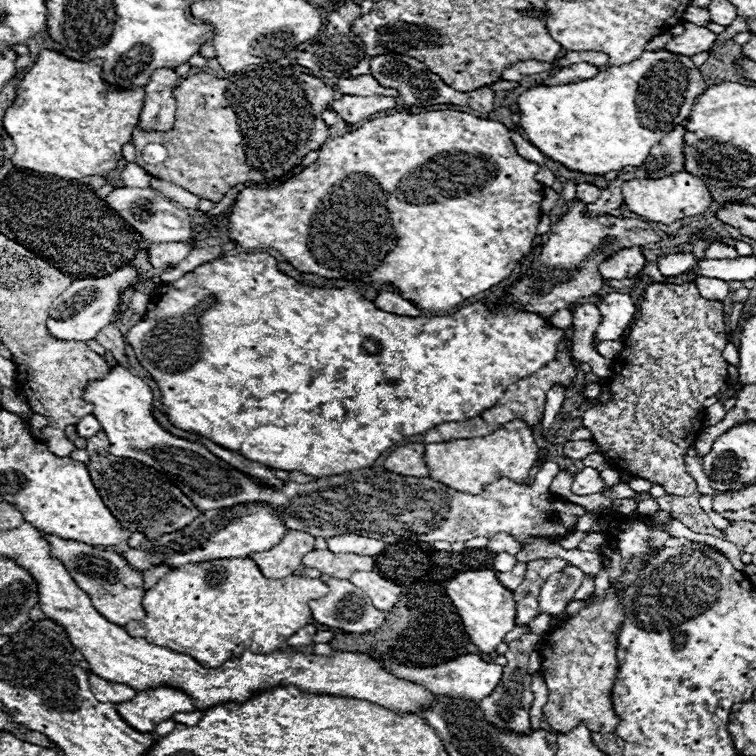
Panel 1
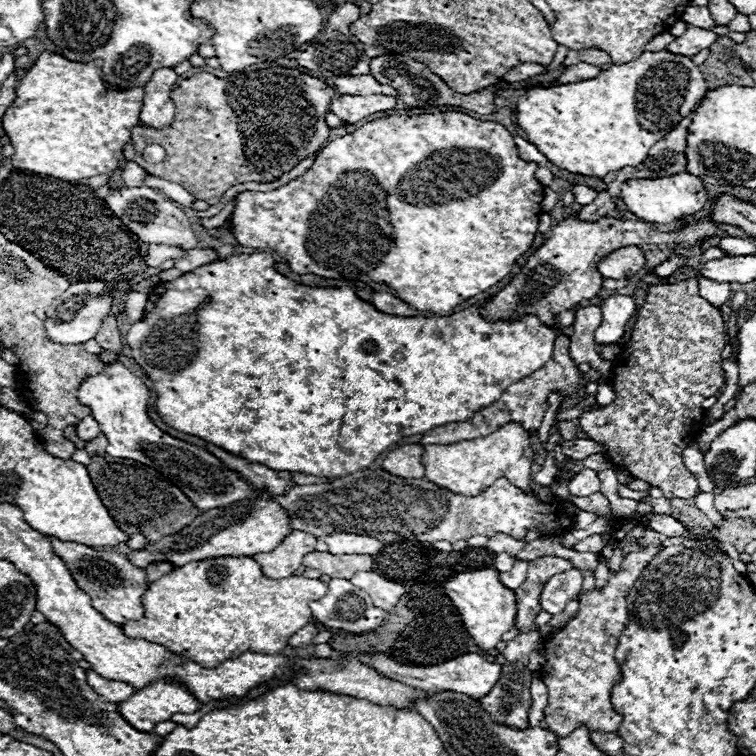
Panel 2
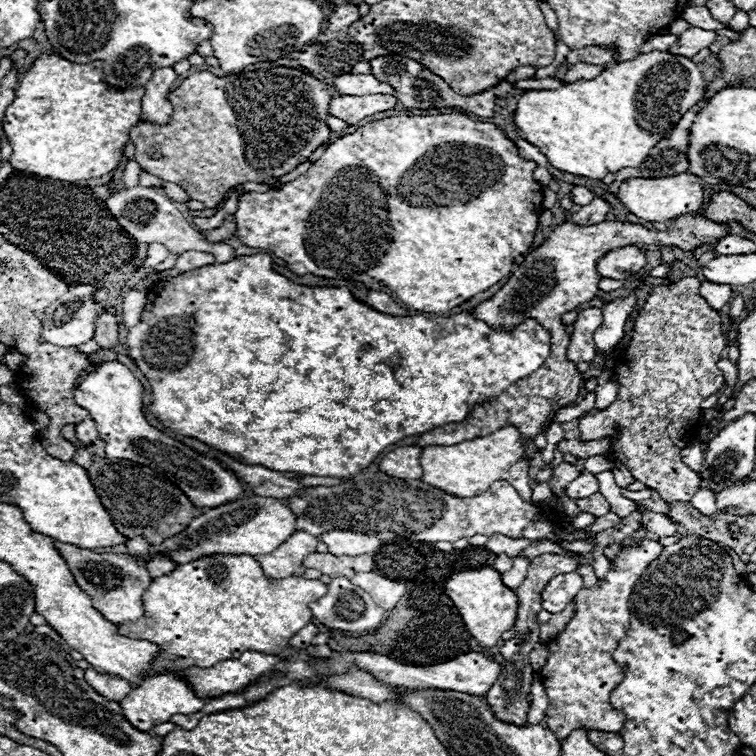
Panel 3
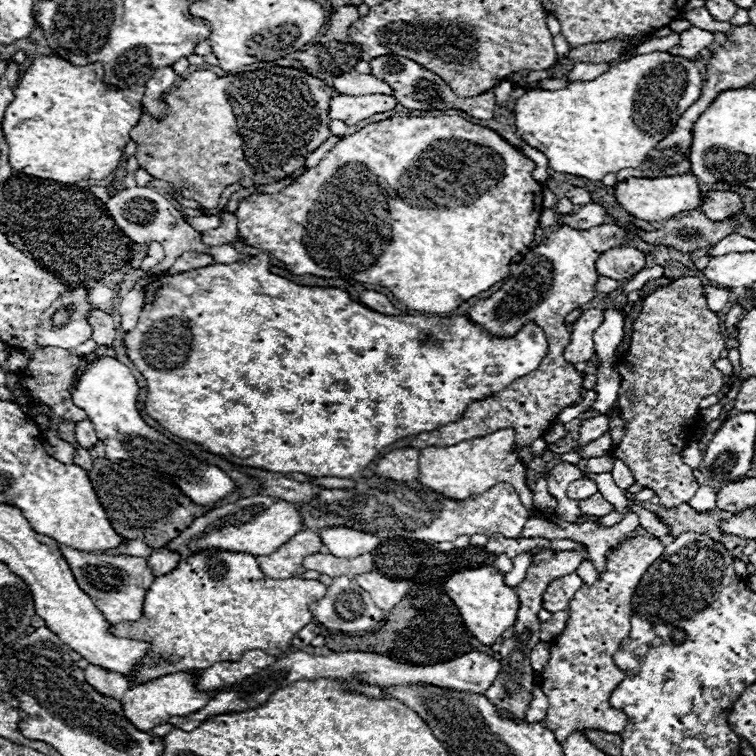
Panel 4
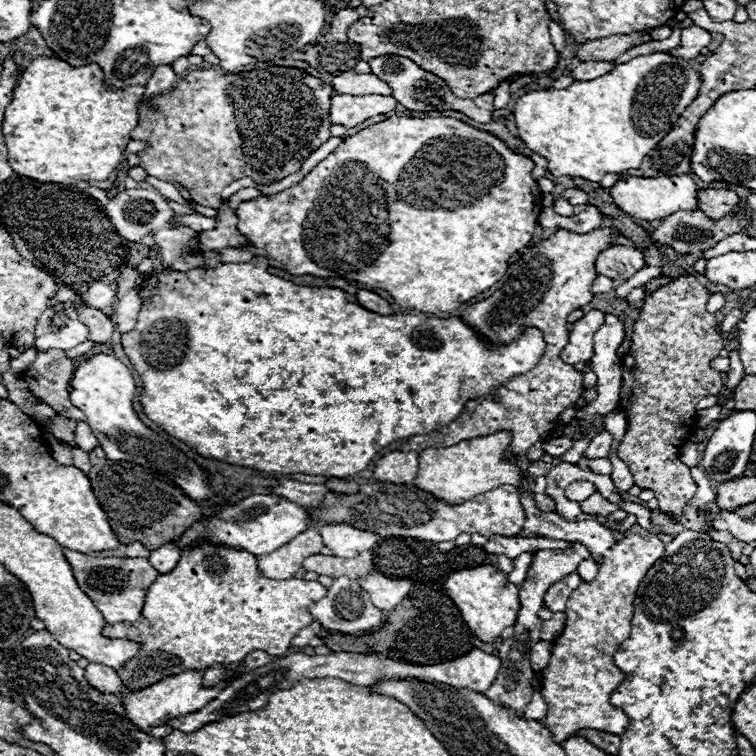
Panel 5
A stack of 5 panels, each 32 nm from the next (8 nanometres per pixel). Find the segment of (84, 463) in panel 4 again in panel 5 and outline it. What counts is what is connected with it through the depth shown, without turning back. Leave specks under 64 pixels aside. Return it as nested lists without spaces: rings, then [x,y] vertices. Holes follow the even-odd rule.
[[[72,447],[72,455],[74,456],[74,466],[78,466],[84,474],[90,472],[90,456],[86,452],[82,452],[80,448]]]

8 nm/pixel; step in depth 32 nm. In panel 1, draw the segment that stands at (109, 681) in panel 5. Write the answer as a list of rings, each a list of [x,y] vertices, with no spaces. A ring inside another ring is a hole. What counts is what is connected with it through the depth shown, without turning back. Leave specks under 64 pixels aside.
[[[90,672],[90,686],[92,686],[92,692],[96,694],[96,698],[108,700],[108,702],[116,702],[116,704],[128,702],[130,698],[136,696],[136,690],[132,690],[130,686],[102,680],[102,678],[98,678],[98,676],[92,674],[92,672]]]

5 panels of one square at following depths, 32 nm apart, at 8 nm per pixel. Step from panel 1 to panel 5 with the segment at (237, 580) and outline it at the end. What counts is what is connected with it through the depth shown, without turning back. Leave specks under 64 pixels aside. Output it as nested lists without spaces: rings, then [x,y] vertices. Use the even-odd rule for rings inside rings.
[[[198,546],[188,548],[182,552],[182,558],[176,570],[162,574],[150,586],[146,594],[146,604],[142,618],[138,622],[122,622],[122,624],[108,624],[104,634],[108,638],[124,638],[144,644],[142,654],[138,656],[132,672],[132,660],[128,662],[126,670],[120,670],[118,676],[124,678],[128,690],[136,690],[140,686],[148,686],[158,682],[166,676],[174,676],[184,670],[204,670],[216,662],[232,664],[240,662],[248,652],[262,650],[270,656],[284,656],[290,648],[292,638],[308,626],[314,618],[308,612],[312,602],[318,602],[326,596],[326,586],[316,580],[272,580],[266,578],[258,568],[258,558],[244,550],[230,550],[222,546]]]

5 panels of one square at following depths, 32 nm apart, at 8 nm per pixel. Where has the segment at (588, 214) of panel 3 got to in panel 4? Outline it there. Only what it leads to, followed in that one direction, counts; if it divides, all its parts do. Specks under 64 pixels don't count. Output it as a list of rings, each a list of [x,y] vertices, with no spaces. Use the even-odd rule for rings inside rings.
[[[590,202],[586,206],[582,206],[582,210],[578,214],[568,214],[568,216],[562,216],[560,218],[560,224],[568,224],[572,228],[592,228],[592,226],[598,226],[602,224],[606,218],[606,208],[598,202]]]

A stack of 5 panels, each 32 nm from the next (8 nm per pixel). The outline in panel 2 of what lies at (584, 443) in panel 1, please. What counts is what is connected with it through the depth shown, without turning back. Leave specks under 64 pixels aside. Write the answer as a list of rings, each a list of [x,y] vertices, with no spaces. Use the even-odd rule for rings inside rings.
[[[566,440],[560,444],[560,448],[562,448],[562,454],[572,460],[584,460],[590,454],[604,452],[604,446],[594,440]]]

